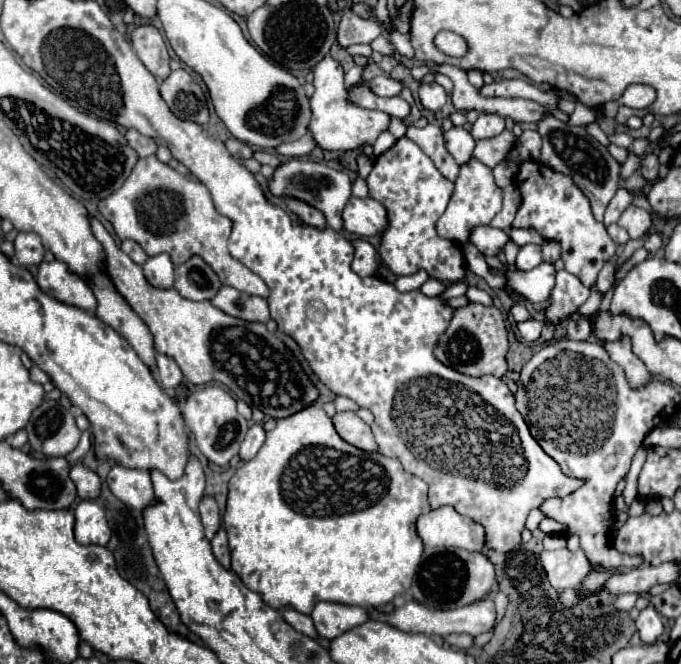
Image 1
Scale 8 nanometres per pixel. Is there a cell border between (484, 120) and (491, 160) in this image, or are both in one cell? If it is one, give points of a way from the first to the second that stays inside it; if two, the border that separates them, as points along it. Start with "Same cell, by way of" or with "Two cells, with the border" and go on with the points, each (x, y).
Two cells, with the border (476, 141), (485, 138), (492, 138), (493, 136), (498, 136), (501, 132), (503, 132), (503, 130), (506, 130)

